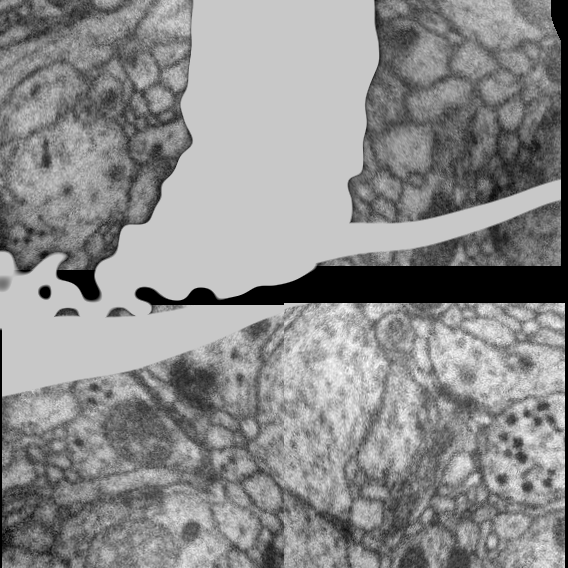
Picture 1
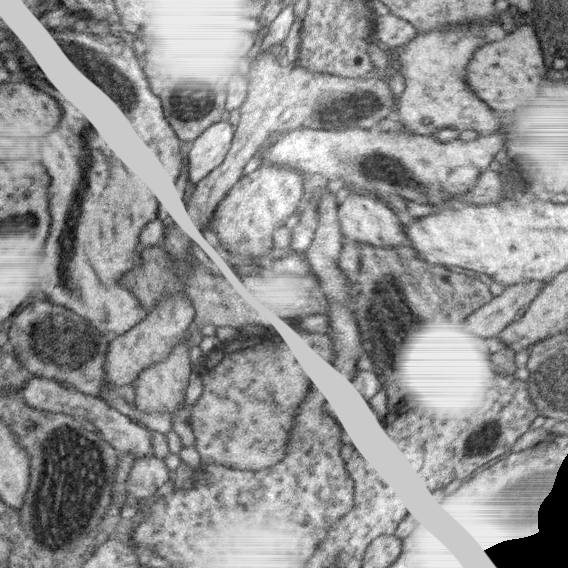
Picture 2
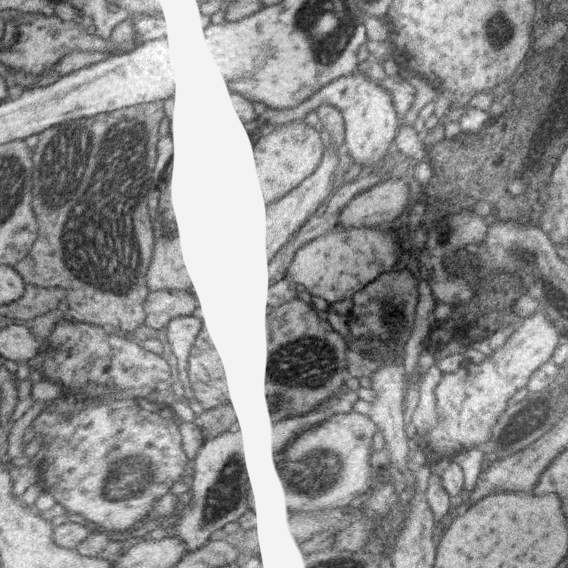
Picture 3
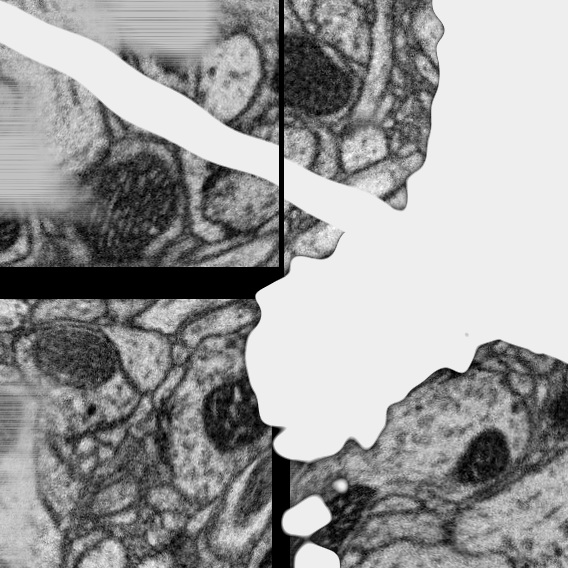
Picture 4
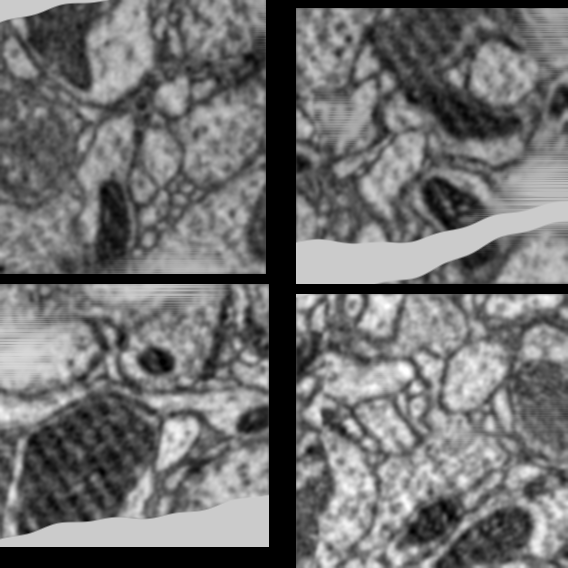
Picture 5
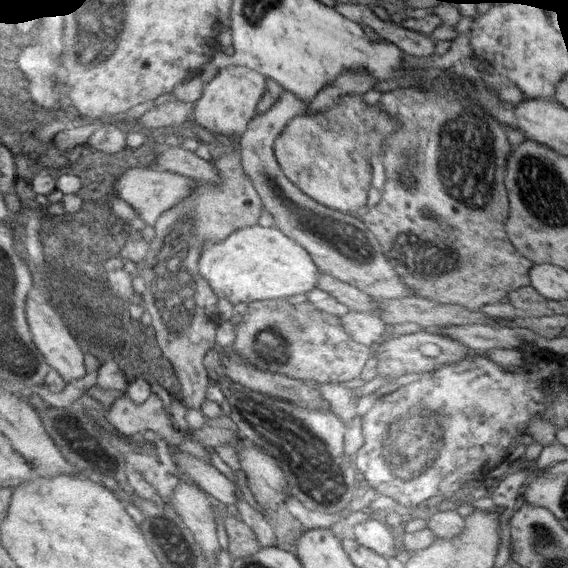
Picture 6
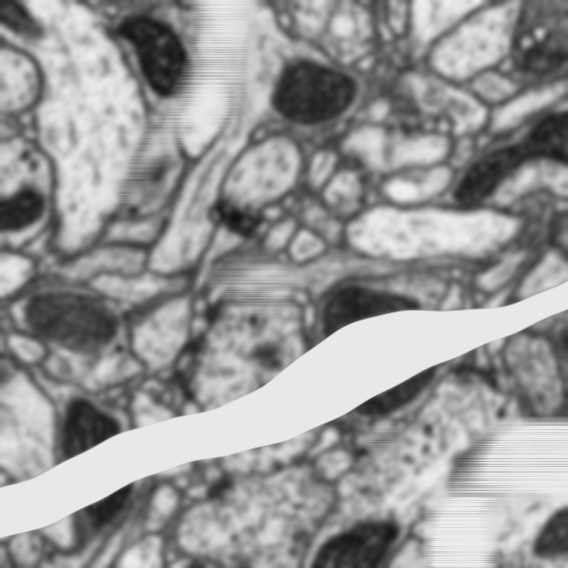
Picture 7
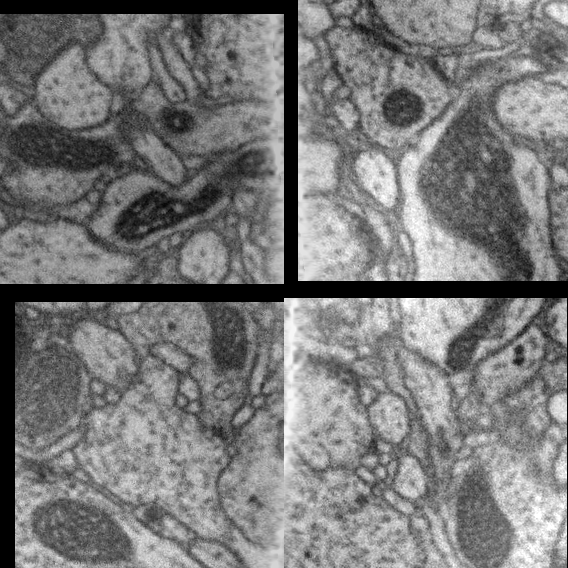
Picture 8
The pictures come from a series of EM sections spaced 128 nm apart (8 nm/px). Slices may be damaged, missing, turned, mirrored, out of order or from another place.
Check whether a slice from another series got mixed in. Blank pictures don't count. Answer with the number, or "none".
1

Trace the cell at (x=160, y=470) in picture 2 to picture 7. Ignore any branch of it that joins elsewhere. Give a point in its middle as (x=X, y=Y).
(x=162, y=507)

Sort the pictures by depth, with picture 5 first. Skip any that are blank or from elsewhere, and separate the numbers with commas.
5, 8, 2, 7, 4, 3, 6

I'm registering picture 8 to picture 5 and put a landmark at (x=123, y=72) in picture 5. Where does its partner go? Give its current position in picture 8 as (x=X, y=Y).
(x=428, y=359)

